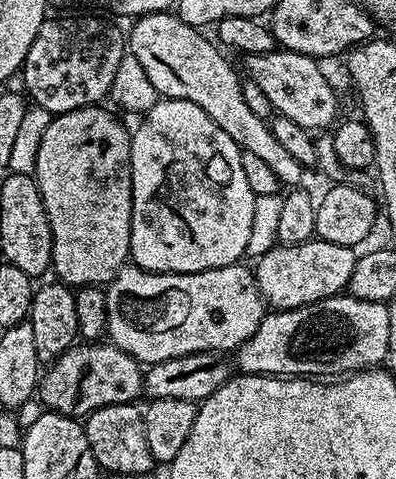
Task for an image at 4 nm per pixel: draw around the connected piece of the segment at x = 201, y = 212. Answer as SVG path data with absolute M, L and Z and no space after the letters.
M158 98L132 132L131 145L131 245L132 262L145 271L194 275L238 262L251 238L251 213L255 196L243 173L242 150L199 105L182 99Z

